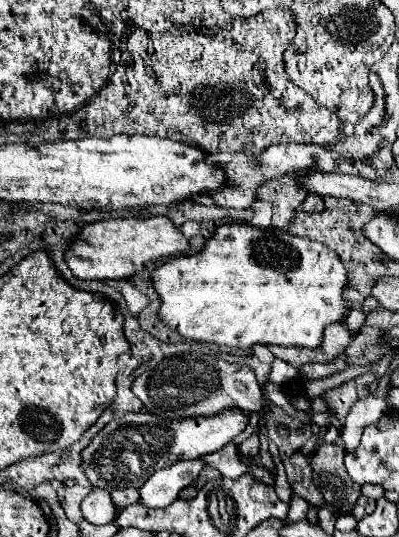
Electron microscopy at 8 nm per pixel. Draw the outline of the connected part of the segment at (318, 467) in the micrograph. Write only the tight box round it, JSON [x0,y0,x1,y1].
[311,442,361,514]

